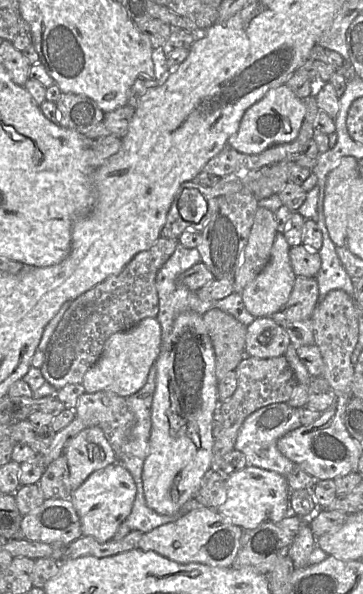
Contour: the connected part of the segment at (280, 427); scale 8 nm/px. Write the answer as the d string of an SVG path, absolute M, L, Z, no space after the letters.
M287 402L262 407L244 420L238 431L234 449L245 455L247 465L274 471L286 477L292 470L294 462L278 450L277 442L281 437L300 426L300 408L291 407Z

